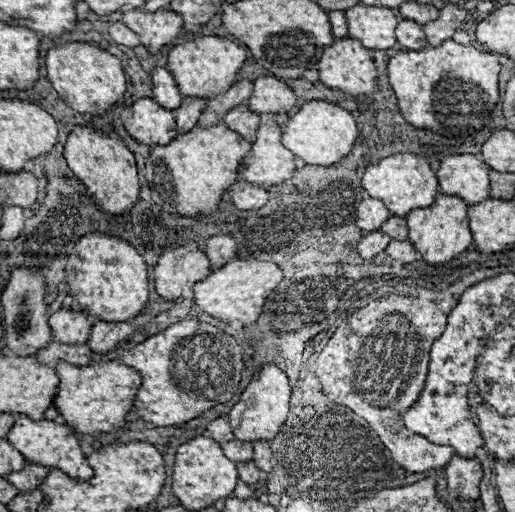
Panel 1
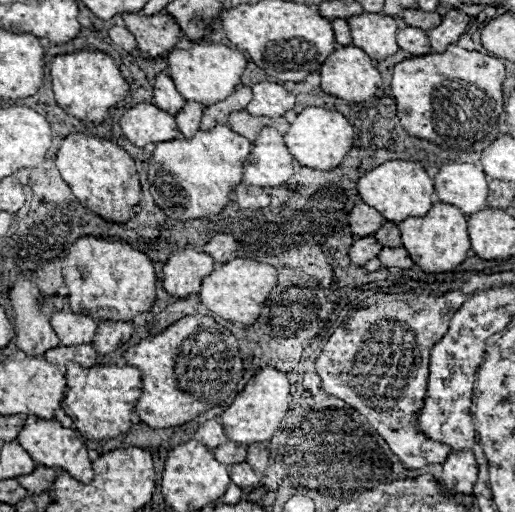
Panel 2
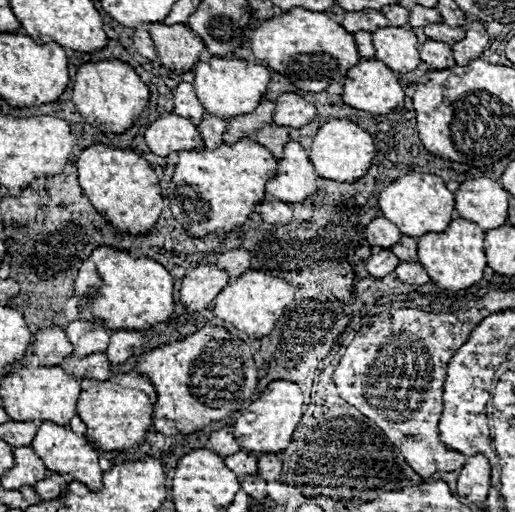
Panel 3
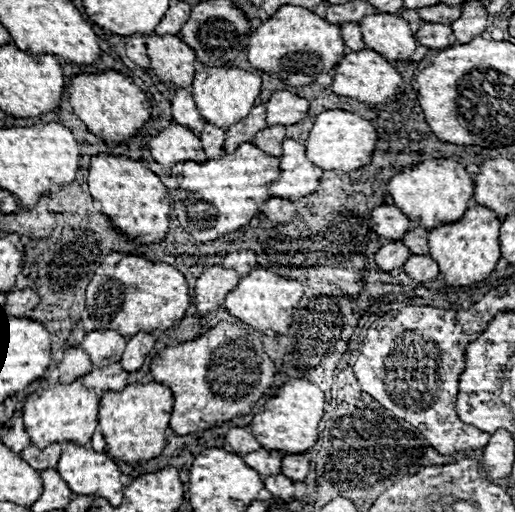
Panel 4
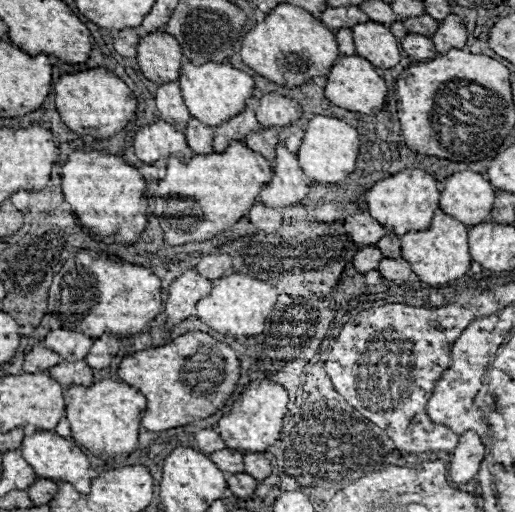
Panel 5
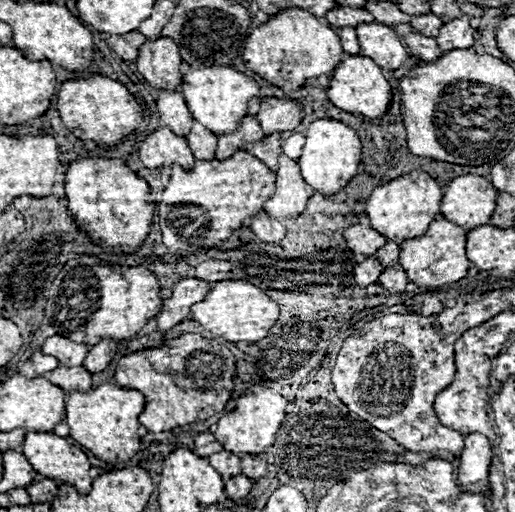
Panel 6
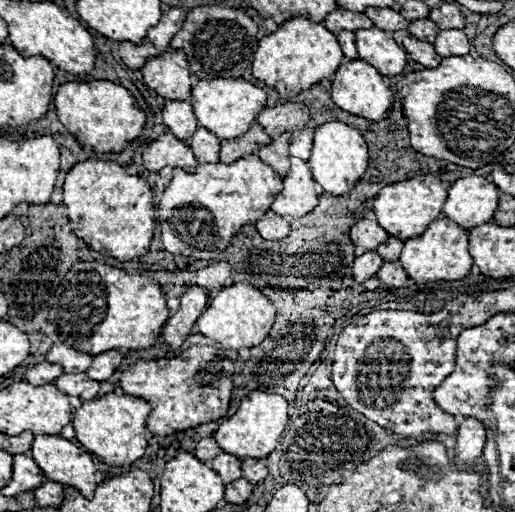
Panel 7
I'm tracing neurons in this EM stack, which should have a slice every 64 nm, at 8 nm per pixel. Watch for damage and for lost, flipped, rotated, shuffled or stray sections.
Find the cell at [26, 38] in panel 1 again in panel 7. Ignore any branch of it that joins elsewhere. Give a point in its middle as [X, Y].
[9, 89]

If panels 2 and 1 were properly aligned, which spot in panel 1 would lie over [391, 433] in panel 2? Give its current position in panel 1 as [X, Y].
[393, 434]

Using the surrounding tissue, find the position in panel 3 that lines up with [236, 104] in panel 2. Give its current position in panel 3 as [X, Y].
[256, 111]

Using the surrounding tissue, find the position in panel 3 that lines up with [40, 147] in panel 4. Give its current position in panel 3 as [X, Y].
[35, 143]

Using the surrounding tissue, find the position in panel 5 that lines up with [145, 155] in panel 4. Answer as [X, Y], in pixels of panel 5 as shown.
[123, 145]

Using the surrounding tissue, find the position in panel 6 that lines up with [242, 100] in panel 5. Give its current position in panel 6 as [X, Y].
[241, 99]

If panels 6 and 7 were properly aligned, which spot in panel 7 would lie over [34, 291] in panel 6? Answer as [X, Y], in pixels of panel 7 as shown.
[38, 295]

